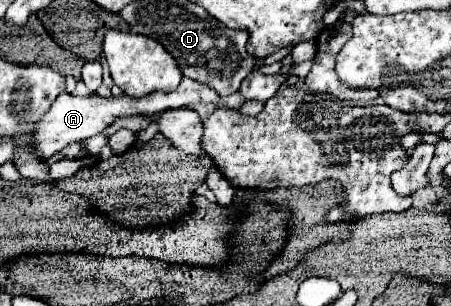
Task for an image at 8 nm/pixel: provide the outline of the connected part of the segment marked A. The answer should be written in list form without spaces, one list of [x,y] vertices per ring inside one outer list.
[[[183,78],[177,90],[173,92],[155,92],[145,98],[129,98],[129,96],[111,96],[111,98],[97,98],[97,96],[73,96],[73,94],[61,94],[51,108],[43,114],[43,120],[35,124],[35,132],[31,134],[31,148],[39,156],[39,160],[47,160],[53,154],[57,154],[61,148],[65,148],[71,142],[91,138],[99,134],[107,124],[111,124],[115,118],[123,116],[139,116],[139,114],[155,114],[169,108],[183,108],[183,106],[195,106],[195,104],[217,104],[219,96],[213,88],[207,88],[203,84],[197,84],[195,80]]]

